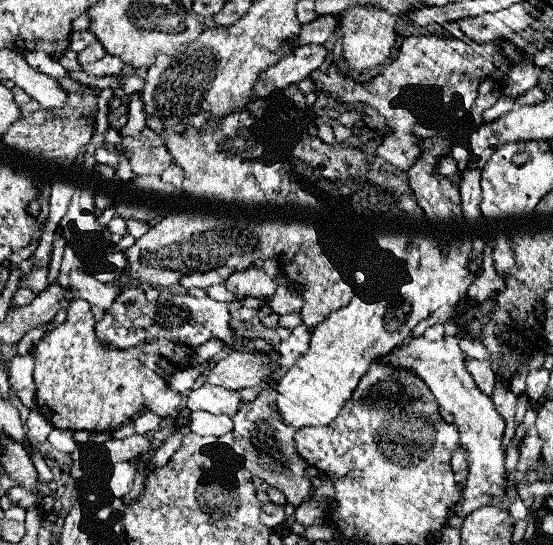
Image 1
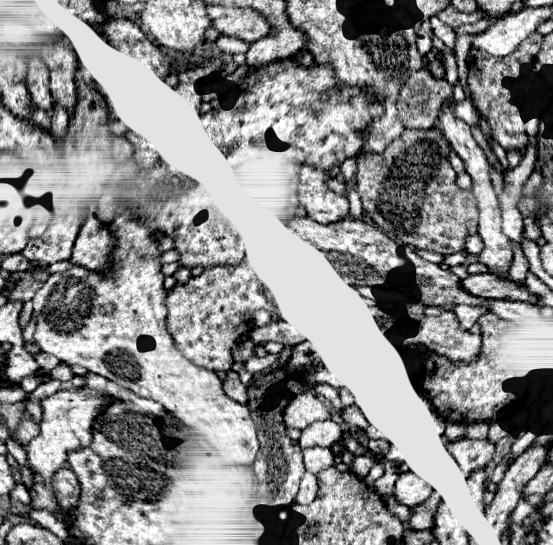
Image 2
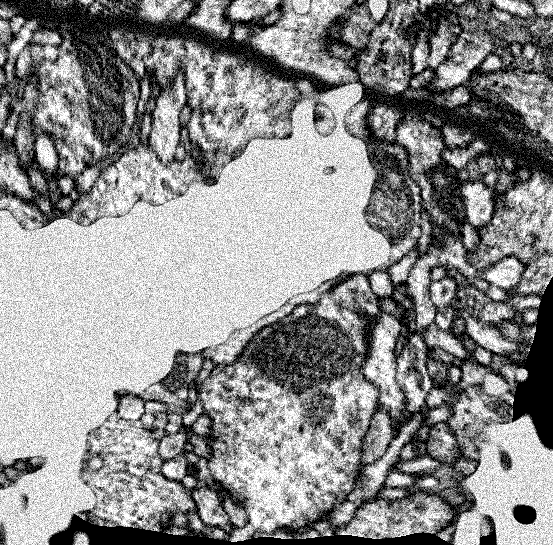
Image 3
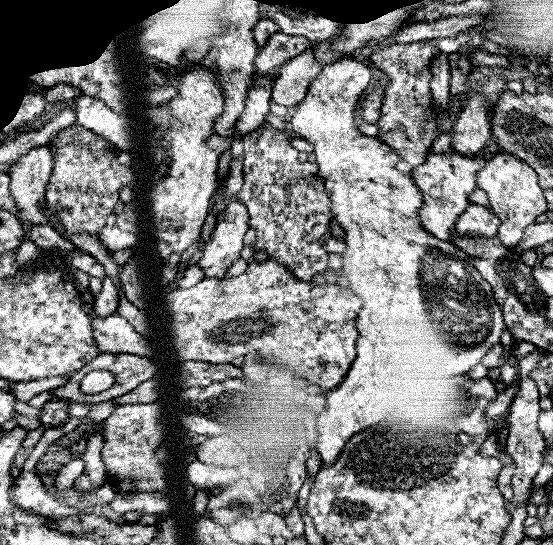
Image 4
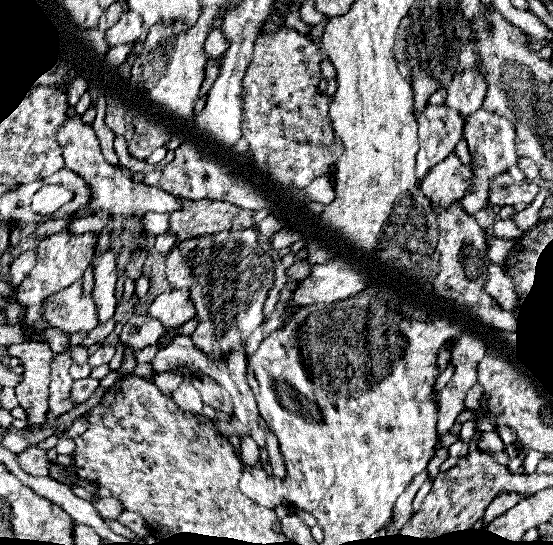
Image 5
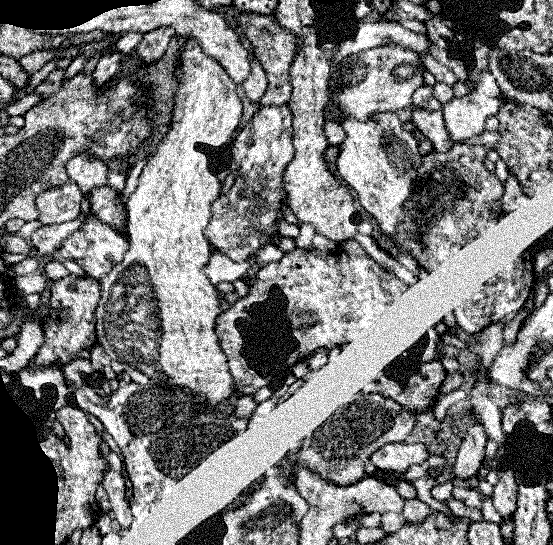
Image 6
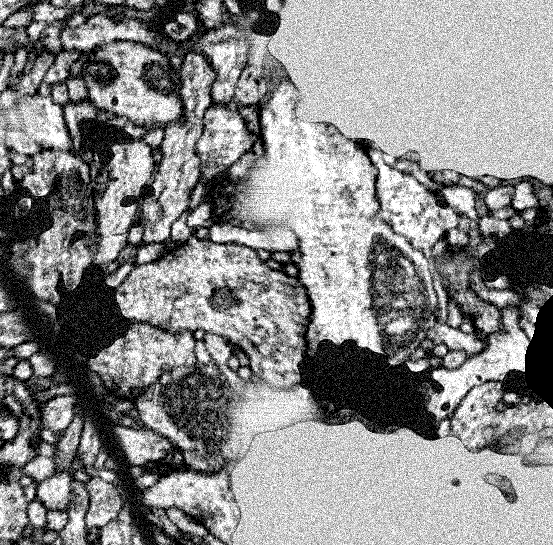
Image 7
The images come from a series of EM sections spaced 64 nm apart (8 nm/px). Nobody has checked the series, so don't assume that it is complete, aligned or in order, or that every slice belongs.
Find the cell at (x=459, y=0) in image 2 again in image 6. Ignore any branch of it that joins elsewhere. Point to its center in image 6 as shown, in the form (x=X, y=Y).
(x=442, y=74)

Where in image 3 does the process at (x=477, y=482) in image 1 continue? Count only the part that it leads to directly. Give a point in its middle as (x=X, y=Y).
(x=381, y=366)

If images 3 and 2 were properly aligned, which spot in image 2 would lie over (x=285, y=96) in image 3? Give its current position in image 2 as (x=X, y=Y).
(x=179, y=192)

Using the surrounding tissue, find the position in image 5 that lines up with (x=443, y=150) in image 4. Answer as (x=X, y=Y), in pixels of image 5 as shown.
(x=447, y=96)

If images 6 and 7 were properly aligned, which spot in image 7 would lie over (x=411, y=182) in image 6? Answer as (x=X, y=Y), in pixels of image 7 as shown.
(x=97, y=191)

